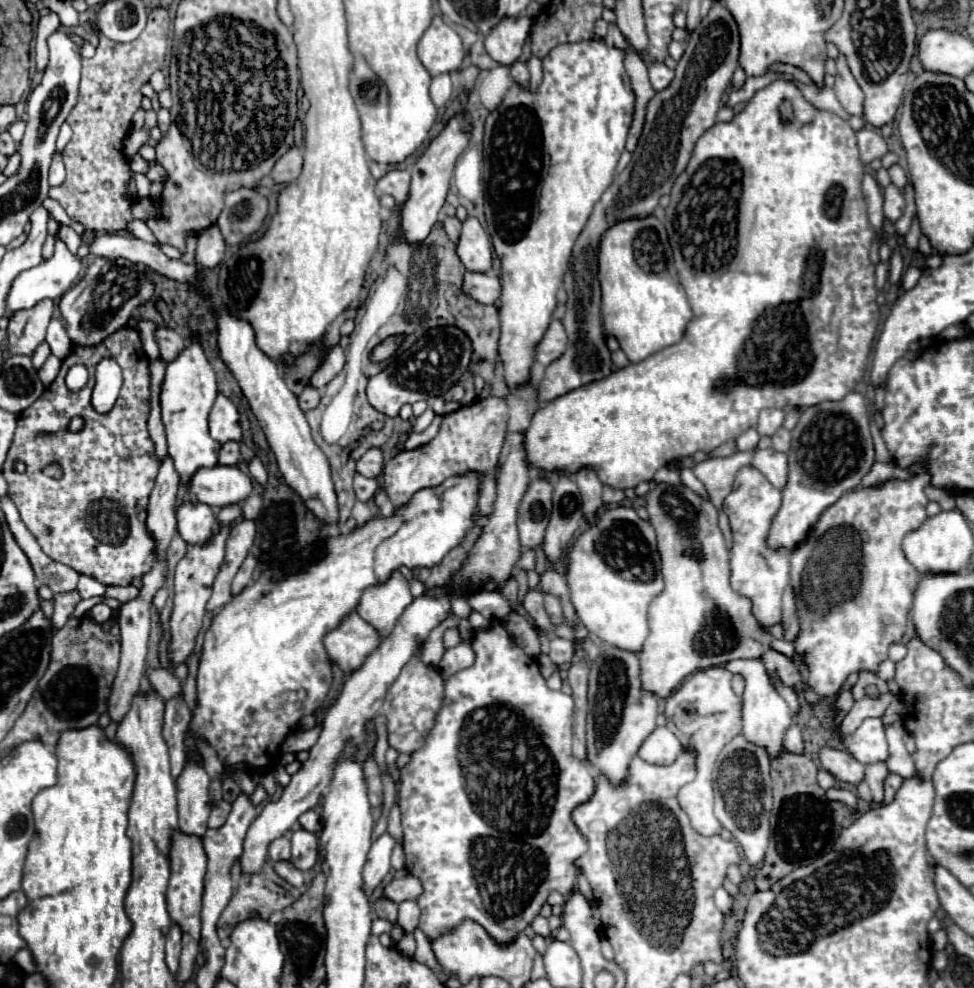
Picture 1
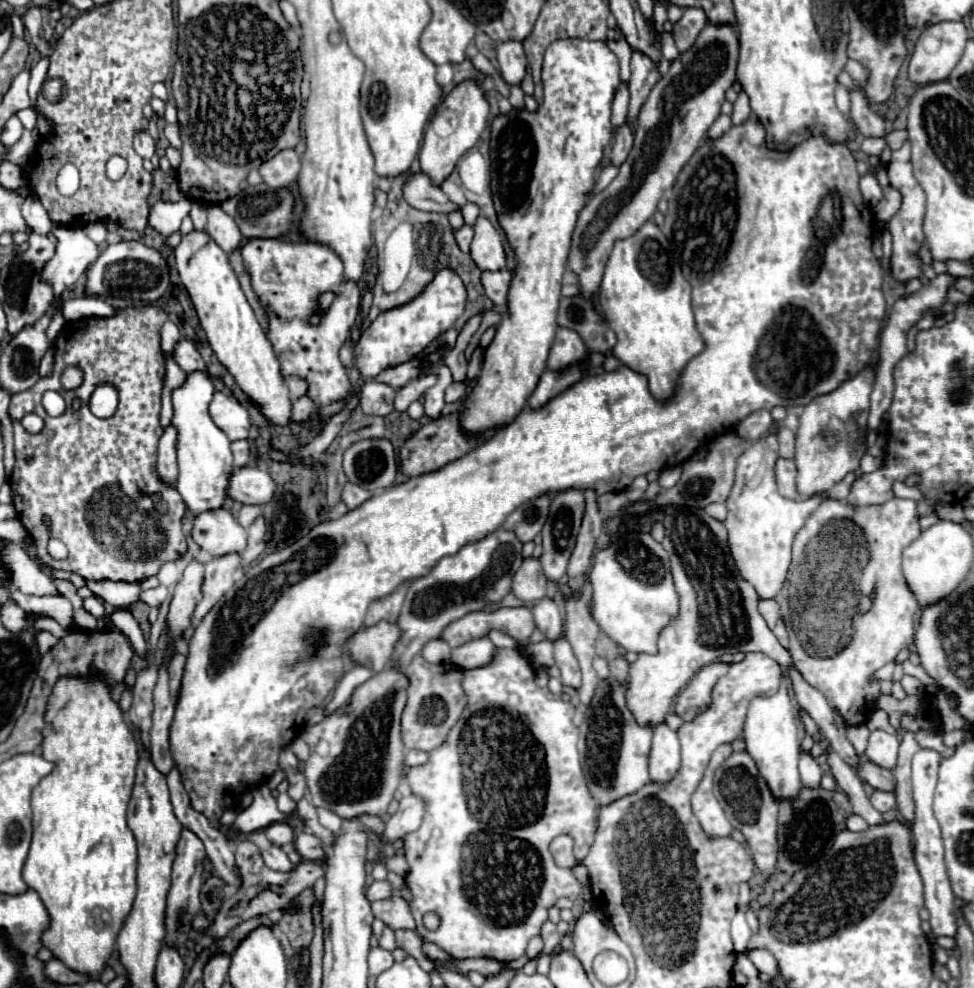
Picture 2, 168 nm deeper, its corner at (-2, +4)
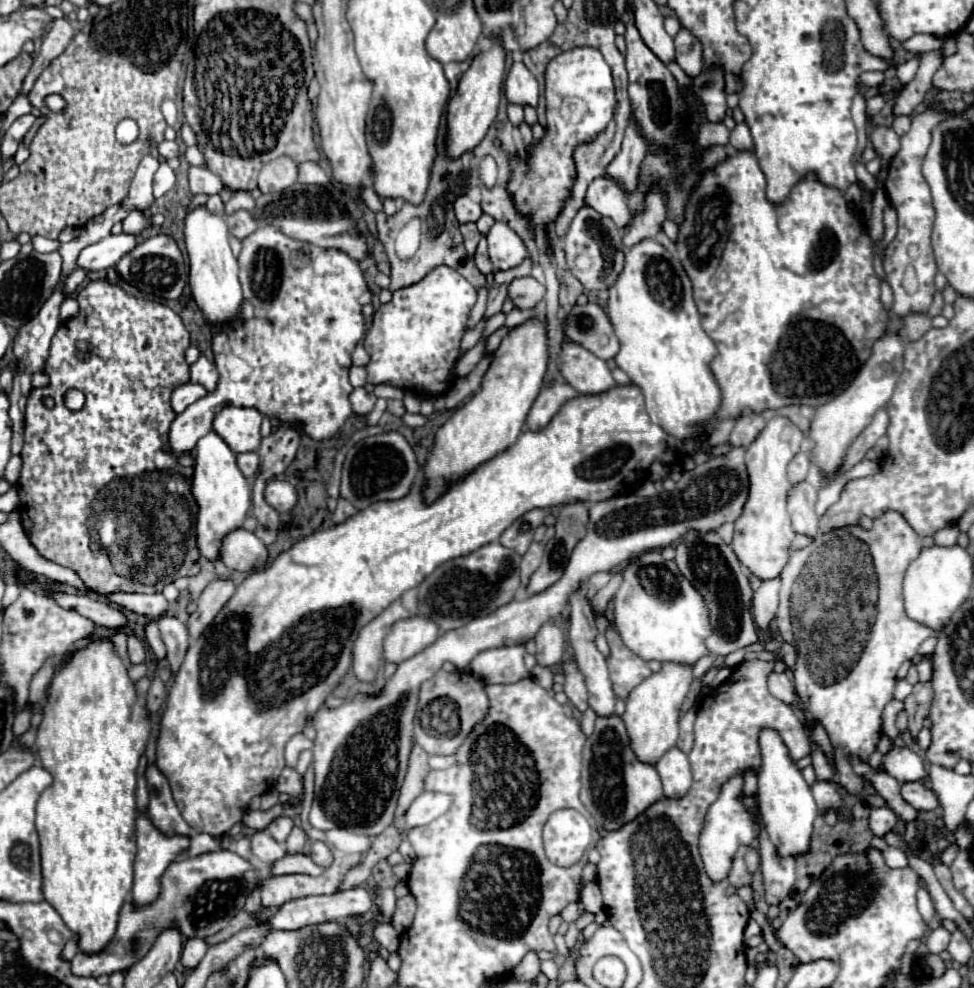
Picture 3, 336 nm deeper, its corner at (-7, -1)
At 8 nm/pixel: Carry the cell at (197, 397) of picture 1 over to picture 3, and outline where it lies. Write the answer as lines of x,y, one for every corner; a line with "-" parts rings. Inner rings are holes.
210,430
204,438
196,444
194,454
194,478
192,478
192,496
198,504
198,518
196,518
196,542
200,548
200,554
216,560
220,540
230,530
236,530
242,526
244,518
250,510
250,486
246,476
240,472
236,464
236,454
230,450
230,446
214,432

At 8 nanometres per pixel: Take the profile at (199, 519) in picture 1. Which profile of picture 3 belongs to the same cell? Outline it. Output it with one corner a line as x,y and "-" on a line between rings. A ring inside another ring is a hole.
236,528
222,538
220,560
230,570
254,572
254,570
264,568
264,564
268,560
268,552
266,552
266,546
262,546
262,542
258,542
254,532

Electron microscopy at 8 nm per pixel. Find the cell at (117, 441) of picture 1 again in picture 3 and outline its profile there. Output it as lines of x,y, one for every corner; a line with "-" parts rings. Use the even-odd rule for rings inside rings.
106,280
90,282
78,294
78,302
78,316
62,322
58,334
54,334
44,370
50,376
50,386
42,390
34,388
26,402
18,514
34,548
46,560
76,570
92,592
160,592
164,586
158,584
192,576
200,570
200,552
192,534
198,512
190,494
194,458
172,458
170,446
166,446
170,422
176,418
170,408
170,394
174,386
190,380
188,364
184,362
190,336
172,308
128,296
122,288
-
70,388
86,394
86,406
80,412
64,406
64,394
-
46,396
54,398
54,408
44,406
-
160,456
174,460
174,464
158,470
-
144,472
158,482
154,488
160,490
138,490
138,478

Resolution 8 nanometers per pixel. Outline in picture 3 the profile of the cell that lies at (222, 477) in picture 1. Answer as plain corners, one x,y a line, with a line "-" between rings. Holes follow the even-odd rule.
268,480
266,482
266,490
264,490
264,498
270,506
274,506
274,510
278,512
288,512
294,508
298,496
296,496
296,490
290,482
286,480

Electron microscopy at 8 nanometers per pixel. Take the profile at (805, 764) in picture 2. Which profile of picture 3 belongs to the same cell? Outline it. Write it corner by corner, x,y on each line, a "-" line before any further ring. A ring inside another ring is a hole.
816,780
816,782
810,786
810,790
812,790
812,796
814,796
814,800
816,800
816,804
818,804
818,808
820,808
822,812
826,812
828,808
840,810
842,798
840,798
840,794
836,792
836,788
834,788
832,782

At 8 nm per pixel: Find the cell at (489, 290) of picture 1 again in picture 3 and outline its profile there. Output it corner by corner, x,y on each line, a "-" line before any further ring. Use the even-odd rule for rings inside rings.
532,276
514,278
510,282
510,286
508,286
508,298
520,310
532,310
532,308
536,308
542,302
544,292
546,292
546,288
538,280
534,280

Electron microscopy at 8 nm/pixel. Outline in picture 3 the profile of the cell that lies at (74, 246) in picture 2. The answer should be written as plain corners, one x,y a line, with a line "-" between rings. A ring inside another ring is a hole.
130,234
106,236
100,242
82,248
82,252
76,258
76,268
82,268
86,272
112,268
114,262
118,262
118,258
122,258
122,254
128,254
134,246
136,238

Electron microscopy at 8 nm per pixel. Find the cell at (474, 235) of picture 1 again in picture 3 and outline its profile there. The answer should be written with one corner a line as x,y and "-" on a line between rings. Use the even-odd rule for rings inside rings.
496,222
488,232
488,256
496,272
510,270
526,258
526,246
506,224

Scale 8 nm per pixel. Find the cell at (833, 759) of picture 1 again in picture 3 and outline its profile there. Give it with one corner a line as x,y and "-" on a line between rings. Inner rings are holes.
904,782
900,786
900,794
916,810
932,810
938,806
936,794
920,782

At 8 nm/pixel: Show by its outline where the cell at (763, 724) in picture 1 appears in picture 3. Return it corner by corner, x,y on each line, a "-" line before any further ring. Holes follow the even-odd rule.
762,728
758,742
760,742
760,754
762,754
762,764
758,772
758,800
760,800
764,826
770,834
770,840
778,848
778,854
782,856
802,854
810,846
812,822
816,818
818,806
810,794
806,780
802,778
802,770
792,760
788,746
784,744
778,730

